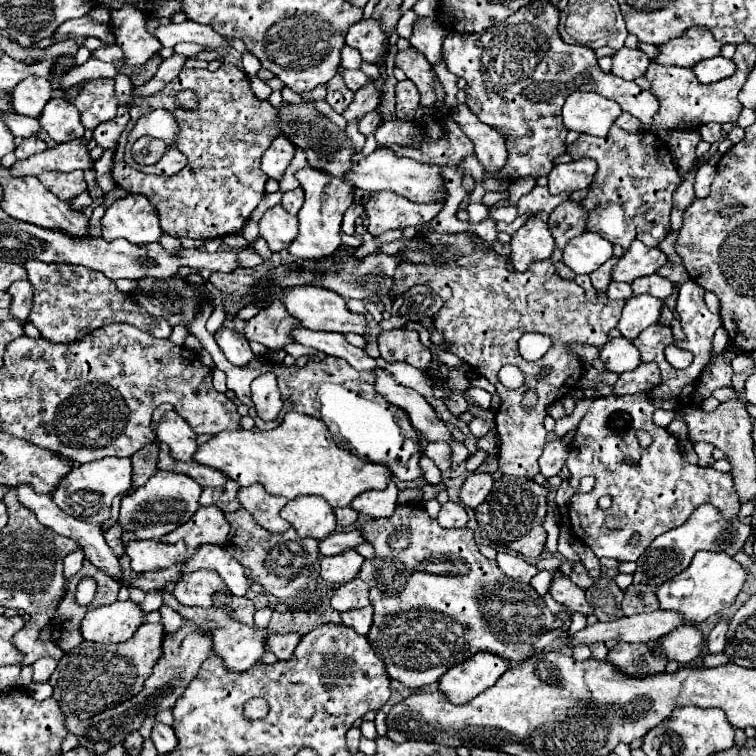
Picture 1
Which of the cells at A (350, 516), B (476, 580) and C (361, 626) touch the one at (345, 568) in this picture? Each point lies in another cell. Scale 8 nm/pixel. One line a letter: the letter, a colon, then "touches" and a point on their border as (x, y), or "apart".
A: apart
B: touches (360, 567)
C: apart

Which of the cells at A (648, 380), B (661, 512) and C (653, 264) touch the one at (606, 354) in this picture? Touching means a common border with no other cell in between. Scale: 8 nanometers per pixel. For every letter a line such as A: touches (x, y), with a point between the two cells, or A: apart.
A: touches (630, 370)
B: touches (637, 350)
C: apart

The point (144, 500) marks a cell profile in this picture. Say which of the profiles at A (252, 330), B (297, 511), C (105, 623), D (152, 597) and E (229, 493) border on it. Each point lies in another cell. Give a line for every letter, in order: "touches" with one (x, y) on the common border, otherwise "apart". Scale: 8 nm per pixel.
A: apart
B: apart
C: apart
D: apart
E: touches (199, 498)

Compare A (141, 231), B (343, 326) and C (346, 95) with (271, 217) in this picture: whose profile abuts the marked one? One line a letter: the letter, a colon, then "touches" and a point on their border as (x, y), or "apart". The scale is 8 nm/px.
A: apart
B: apart
C: apart

